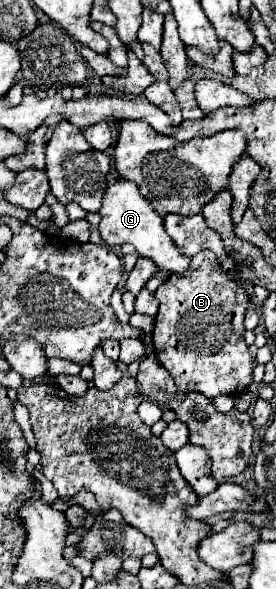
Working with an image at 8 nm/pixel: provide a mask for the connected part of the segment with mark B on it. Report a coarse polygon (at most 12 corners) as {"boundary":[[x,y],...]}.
{"boundary":[[212,251],[154,293],[152,345],[180,391],[240,395],[248,293]]}

